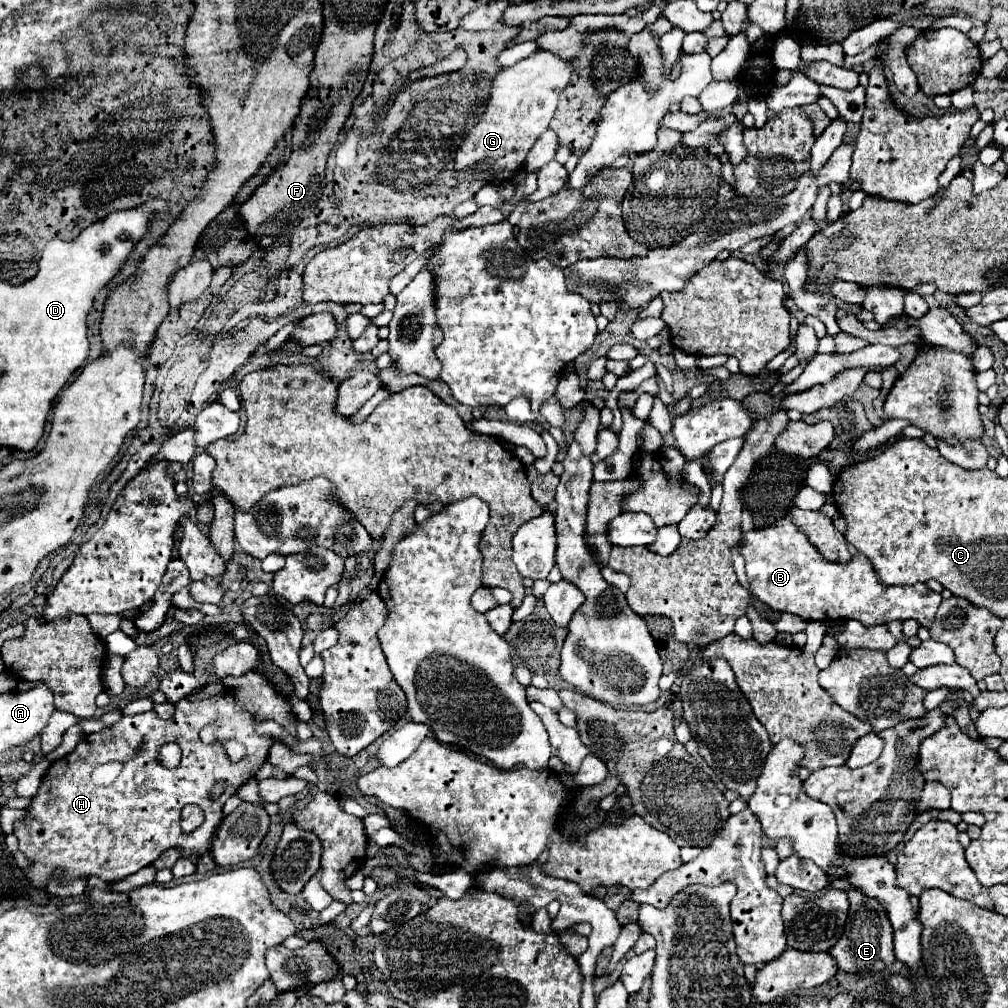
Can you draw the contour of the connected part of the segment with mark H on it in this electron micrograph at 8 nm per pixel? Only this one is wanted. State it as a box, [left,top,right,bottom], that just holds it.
[15,669,297,887]

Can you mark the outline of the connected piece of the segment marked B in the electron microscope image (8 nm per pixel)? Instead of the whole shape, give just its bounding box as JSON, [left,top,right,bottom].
[737,513,941,627]

